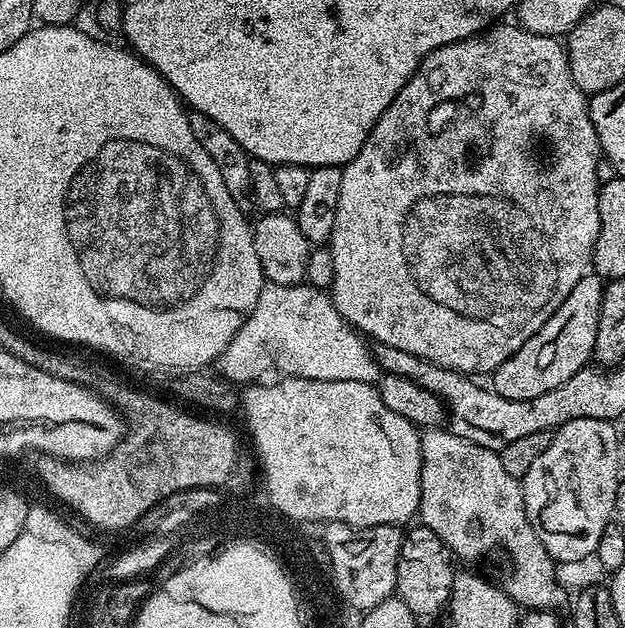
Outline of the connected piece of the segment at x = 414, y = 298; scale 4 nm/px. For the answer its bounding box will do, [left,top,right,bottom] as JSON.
[327,21,603,373]

